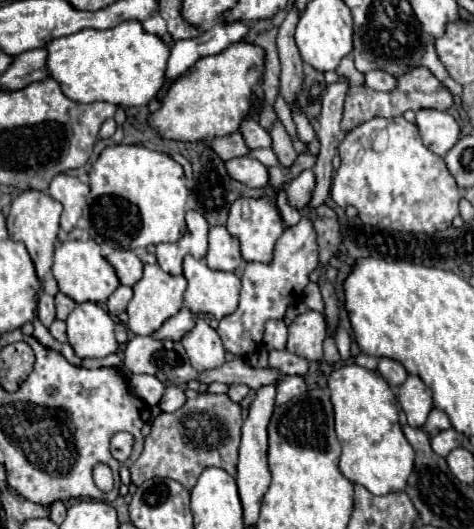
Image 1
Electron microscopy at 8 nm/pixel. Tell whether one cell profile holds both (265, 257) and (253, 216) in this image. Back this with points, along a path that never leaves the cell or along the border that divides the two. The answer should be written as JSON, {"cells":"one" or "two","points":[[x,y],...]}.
{"cells":"one","points":[[262,237]]}

